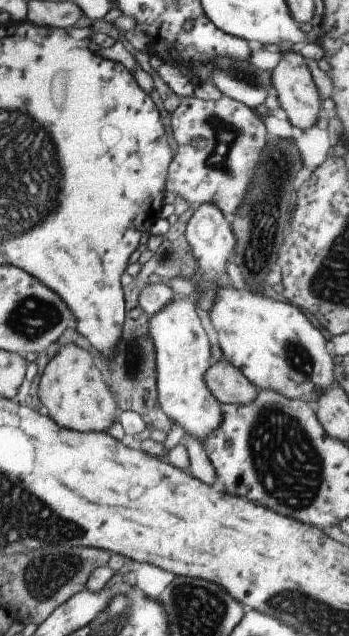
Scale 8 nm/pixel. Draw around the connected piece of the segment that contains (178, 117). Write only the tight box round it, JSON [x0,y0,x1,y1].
[166,95,268,217]

